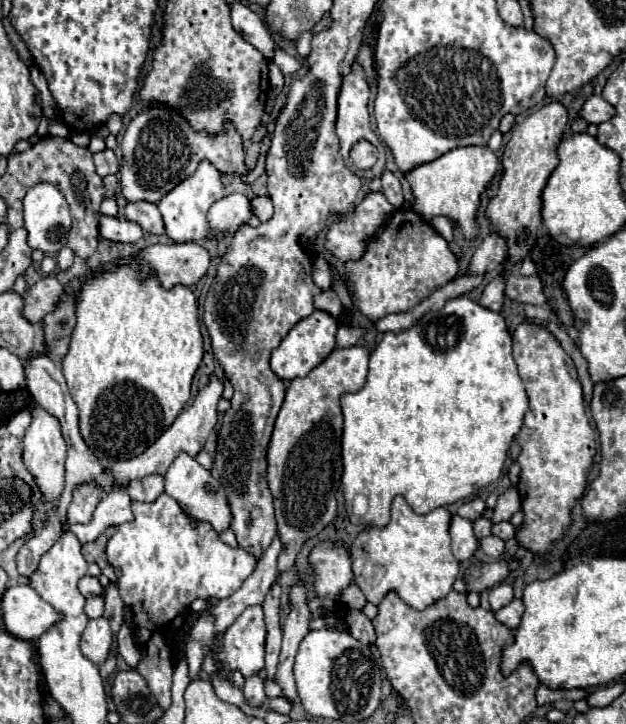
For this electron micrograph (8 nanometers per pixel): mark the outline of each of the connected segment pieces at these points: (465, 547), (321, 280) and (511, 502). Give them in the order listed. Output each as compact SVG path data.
M454 514L450 520L450 538L452 538L452 554L456 556L456 560L472 558L478 546L478 540L474 538L470 520Z
M317 257L313 261L312 279L314 283L323 290L331 288L332 269L325 259Z
M512 486L508 492L504 492L498 502L496 502L496 508L494 508L494 516L492 516L492 522L502 522L502 520L510 520L514 512L520 510L520 496L516 492L516 488Z

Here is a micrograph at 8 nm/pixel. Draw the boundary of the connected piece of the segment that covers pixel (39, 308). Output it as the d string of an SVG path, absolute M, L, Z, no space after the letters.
M54 274L44 276L38 284L30 286L28 292L24 294L26 298L26 318L30 318L30 322L42 322L42 318L54 310L54 304L58 302L60 294L64 292L64 286L58 282L58 278Z

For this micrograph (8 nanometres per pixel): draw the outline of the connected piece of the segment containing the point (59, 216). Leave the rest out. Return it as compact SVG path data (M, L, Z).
M38 184L28 190L24 198L24 228L28 230L28 246L38 248L46 254L56 254L66 246L66 236L70 230L70 210L56 186Z

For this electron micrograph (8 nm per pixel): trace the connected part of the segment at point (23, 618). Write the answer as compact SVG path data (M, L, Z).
M28 584L10 586L2 596L4 628L16 638L34 642L58 618L60 614L48 602L44 602Z

